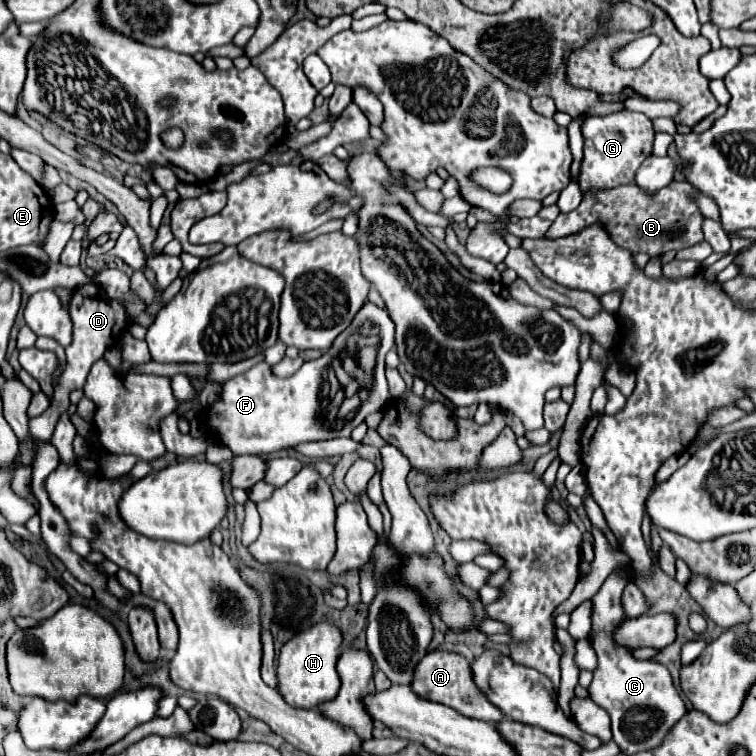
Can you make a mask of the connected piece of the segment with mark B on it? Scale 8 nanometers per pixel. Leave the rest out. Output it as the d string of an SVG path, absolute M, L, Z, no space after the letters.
M671 181L667 187L655 191L655 195L647 195L647 191L643 191L639 185L621 185L611 191L591 191L587 195L583 195L583 201L577 209L569 211L569 213L561 213L553 221L553 225L545 237L559 239L565 235L573 235L579 229L585 229L593 223L603 223L603 227L607 227L607 233L611 235L611 239L615 239L615 243L619 243L619 247L631 251L633 255L647 253L649 257L657 257L667 251L679 251L685 247L693 247L703 241L701 225L705 219L693 199L693 193L699 193L699 191L695 191L695 187L691 187L691 183L687 183L687 181Z

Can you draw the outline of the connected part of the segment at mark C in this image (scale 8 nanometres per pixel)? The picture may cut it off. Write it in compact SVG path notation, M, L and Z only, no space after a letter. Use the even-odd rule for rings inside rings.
M611 573L591 599L591 645L597 653L597 667L593 671L593 681L589 685L589 697L603 707L611 717L613 741L619 745L621 753L633 755L639 751L655 749L663 743L665 735L675 727L675 723L687 713L685 701L673 685L671 673L665 665L657 661L641 661L631 655L625 645L615 643L615 627L619 627L627 613L621 605L621 593L625 589L625 577L621 573ZM597 605L597 621L595 621Z

